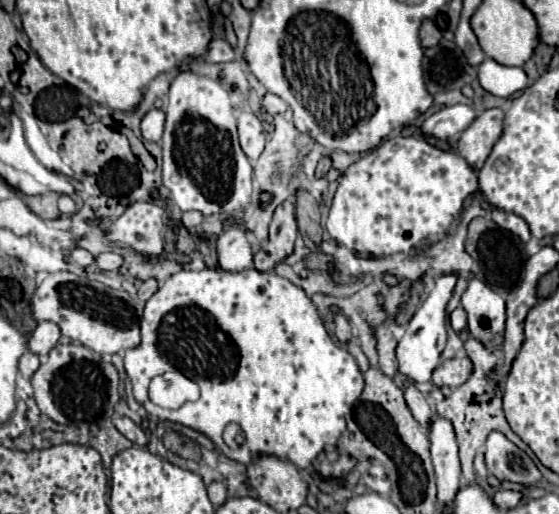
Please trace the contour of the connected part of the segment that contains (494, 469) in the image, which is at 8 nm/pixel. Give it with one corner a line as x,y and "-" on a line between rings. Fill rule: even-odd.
493,431
487,437
485,463
491,475
499,481
513,481
521,485
533,485
541,479
539,469
527,453
515,447
503,433

